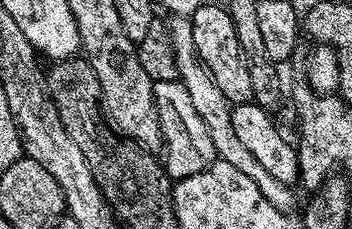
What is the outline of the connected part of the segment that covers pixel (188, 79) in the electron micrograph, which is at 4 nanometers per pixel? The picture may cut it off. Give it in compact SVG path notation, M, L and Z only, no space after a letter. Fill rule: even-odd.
M170 16L168 20L169 38L167 38L167 44L173 50L178 78L183 87L187 89L187 93L191 97L192 106L198 112L199 118L203 119L203 124L207 127L212 142L215 143L215 151L218 158L231 163L243 175L247 175L249 179L255 182L256 186L260 189L261 196L267 199L277 210L290 212L292 210L291 207L295 203L294 190L290 186L279 183L277 179L272 178L256 162L255 155L251 155L251 151L247 151L246 145L239 143L239 138L236 137L233 124L231 124L231 106L227 95L223 95L223 91L219 91L219 87L215 84L215 79L211 79L207 67L199 59L199 55L195 51L195 39L191 36L189 18Z

